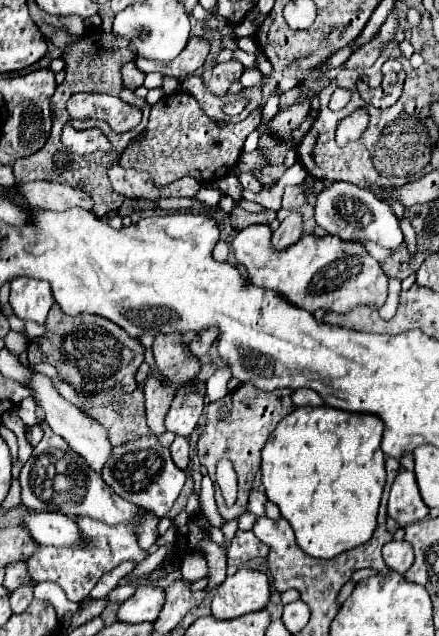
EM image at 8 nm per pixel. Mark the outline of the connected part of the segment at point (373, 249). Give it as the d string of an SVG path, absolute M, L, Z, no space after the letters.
M352 240L352 242L360 242L360 244L364 244L364 248L368 250L368 254L370 254L372 258L376 258L378 262L390 256L390 250L386 250L386 248L378 246L378 244L374 244L374 242L368 242L368 240Z

